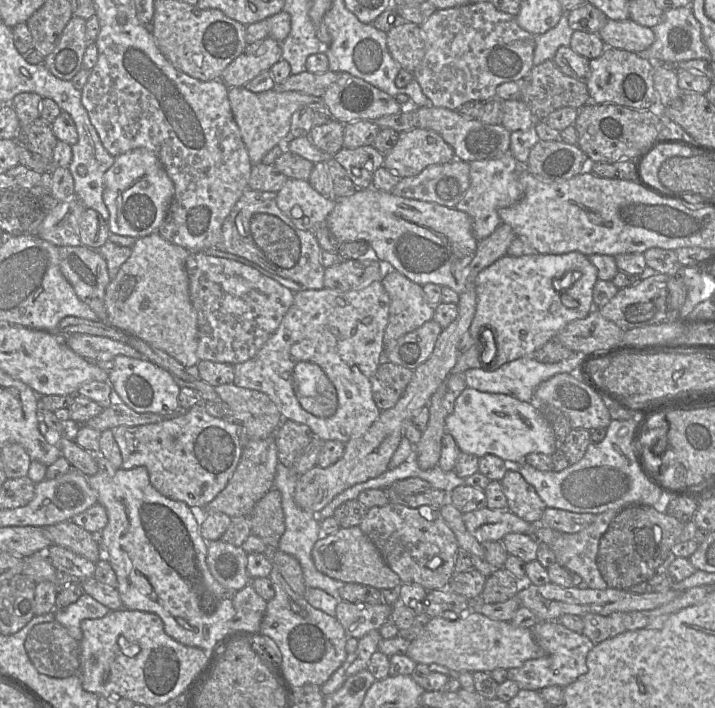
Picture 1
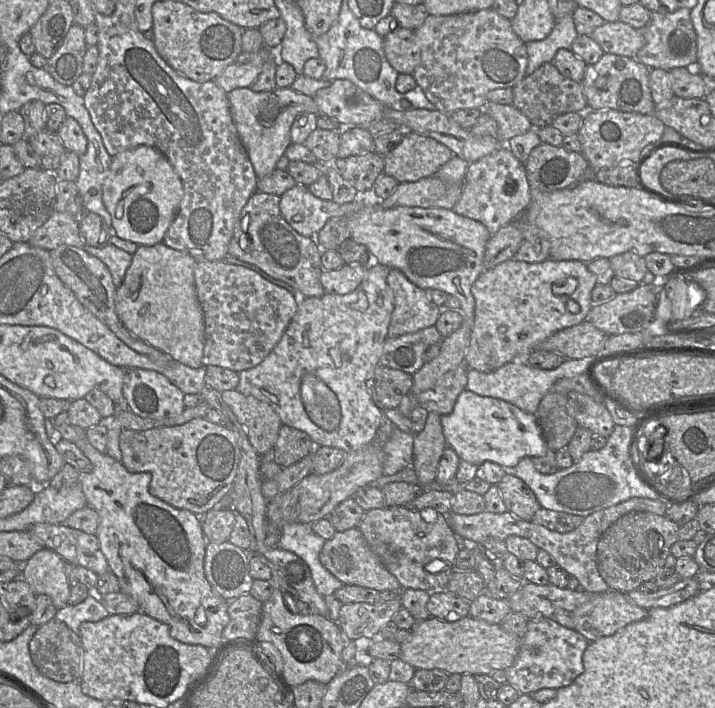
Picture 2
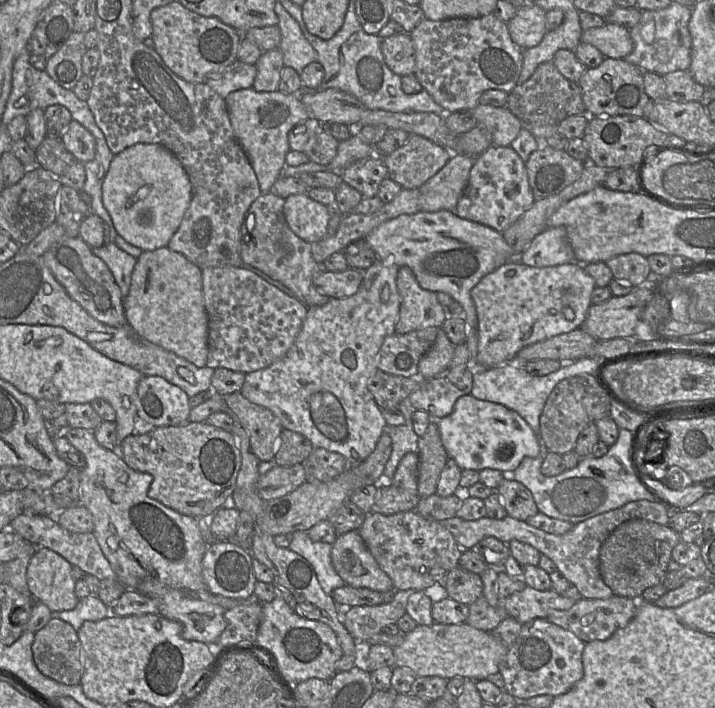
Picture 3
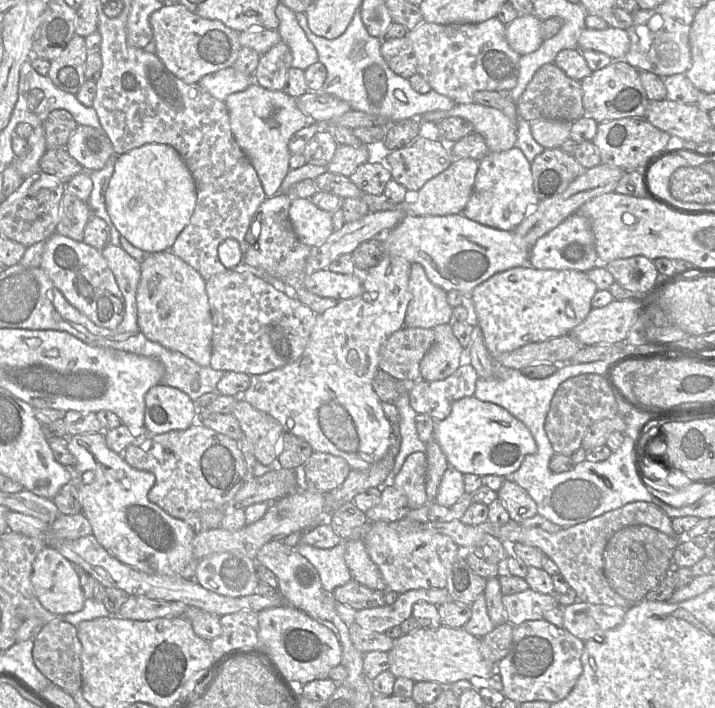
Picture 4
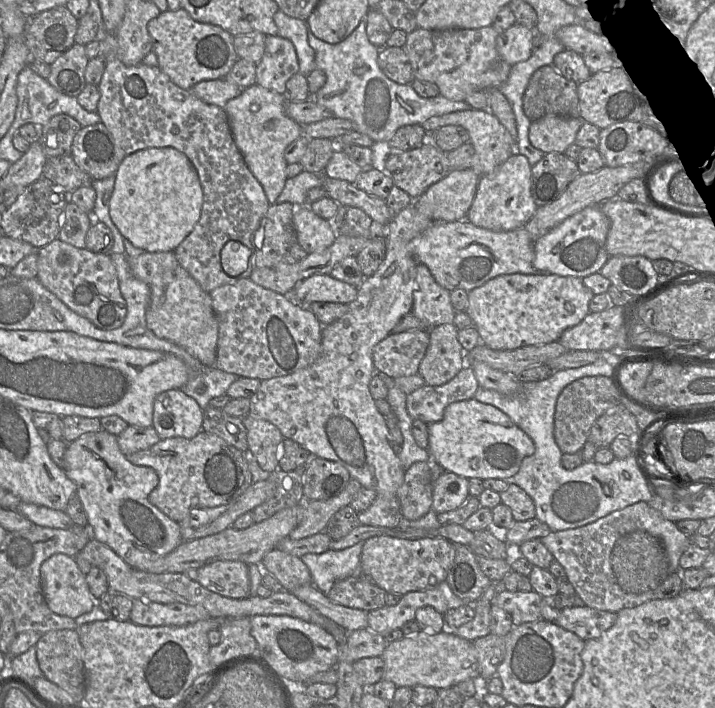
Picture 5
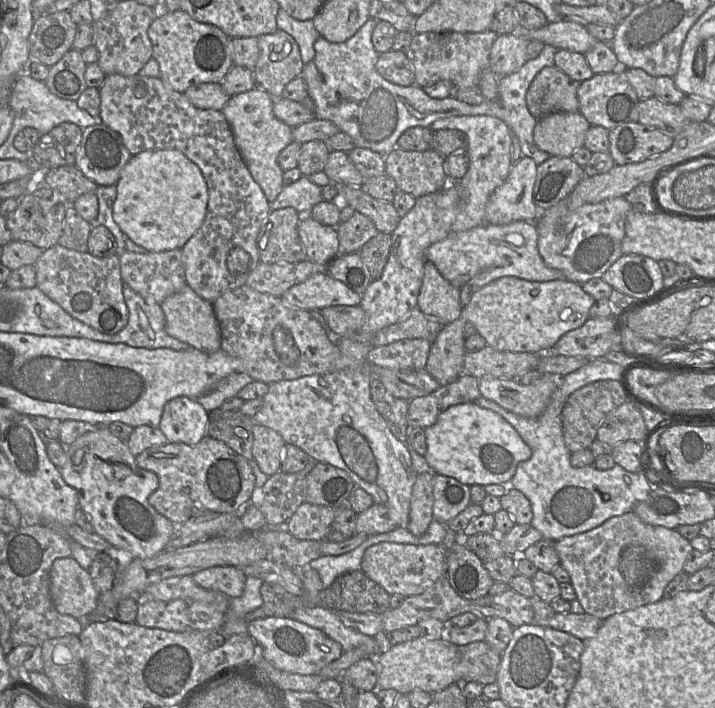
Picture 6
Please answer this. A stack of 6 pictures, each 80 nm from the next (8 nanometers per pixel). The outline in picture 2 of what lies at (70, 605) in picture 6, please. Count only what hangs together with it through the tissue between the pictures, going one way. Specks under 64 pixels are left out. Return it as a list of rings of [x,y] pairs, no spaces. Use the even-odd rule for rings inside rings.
[[[42,548],[21,565],[21,577],[35,595],[49,596],[56,609],[68,605],[70,584],[65,573],[66,561],[54,551]]]

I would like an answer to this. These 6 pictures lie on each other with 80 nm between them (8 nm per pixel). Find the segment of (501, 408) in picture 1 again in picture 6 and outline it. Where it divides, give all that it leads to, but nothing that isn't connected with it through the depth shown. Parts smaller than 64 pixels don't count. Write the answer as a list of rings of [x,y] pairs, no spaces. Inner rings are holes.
[[[475,402],[450,406],[437,418],[436,422],[425,428],[427,451],[424,455],[432,472],[452,477],[468,486],[477,484],[507,484],[516,472],[517,465],[532,456],[531,448],[522,440],[514,427],[502,416],[492,410],[480,407]]]

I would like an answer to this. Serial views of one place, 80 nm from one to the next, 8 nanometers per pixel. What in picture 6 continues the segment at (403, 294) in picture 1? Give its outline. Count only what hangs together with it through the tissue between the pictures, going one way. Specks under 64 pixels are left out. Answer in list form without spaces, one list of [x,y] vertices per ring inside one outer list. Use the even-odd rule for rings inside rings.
[[[426,261],[417,308],[447,325],[461,315],[459,289],[444,279],[432,262]]]

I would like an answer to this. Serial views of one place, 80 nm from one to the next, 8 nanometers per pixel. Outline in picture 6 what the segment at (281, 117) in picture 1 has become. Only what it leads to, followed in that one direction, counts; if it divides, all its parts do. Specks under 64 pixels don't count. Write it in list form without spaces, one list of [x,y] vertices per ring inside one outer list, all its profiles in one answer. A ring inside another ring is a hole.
[[[256,86],[250,91],[232,96],[221,110],[233,133],[239,153],[269,203],[277,198],[284,186],[284,171],[280,168],[277,158],[280,152],[293,141],[292,128],[274,116],[273,103],[274,98]]]

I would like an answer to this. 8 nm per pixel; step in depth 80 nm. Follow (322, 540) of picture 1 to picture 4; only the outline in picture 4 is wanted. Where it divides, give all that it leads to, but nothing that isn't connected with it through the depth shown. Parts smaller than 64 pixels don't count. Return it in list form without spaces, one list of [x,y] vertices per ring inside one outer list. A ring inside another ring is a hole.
[[[343,540],[345,542],[344,559],[351,577],[356,582],[370,588],[386,591],[384,579],[371,560],[363,540]]]

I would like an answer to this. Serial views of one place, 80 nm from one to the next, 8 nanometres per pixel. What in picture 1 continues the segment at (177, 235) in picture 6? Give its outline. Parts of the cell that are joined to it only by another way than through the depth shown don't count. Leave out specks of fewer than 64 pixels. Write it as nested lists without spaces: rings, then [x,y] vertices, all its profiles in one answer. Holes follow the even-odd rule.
[[[137,148],[116,156],[104,175],[103,200],[110,213],[110,232],[134,238],[157,232],[173,196],[174,184],[153,152]]]

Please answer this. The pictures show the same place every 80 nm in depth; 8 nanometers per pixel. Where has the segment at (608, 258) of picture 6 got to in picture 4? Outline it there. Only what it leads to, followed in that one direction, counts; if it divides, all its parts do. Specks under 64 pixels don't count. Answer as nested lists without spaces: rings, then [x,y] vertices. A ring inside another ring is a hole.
[[[572,214],[530,248],[530,265],[536,269],[571,269],[586,273],[599,264],[591,223],[582,214]]]

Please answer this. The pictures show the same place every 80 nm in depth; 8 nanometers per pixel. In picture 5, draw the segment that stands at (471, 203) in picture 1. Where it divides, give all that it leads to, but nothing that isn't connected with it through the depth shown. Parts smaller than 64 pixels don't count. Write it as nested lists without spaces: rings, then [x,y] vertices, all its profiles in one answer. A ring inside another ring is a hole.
[[[515,151],[493,172],[481,176],[466,219],[493,231],[511,231],[524,226],[538,207],[531,195],[531,167],[528,159]]]

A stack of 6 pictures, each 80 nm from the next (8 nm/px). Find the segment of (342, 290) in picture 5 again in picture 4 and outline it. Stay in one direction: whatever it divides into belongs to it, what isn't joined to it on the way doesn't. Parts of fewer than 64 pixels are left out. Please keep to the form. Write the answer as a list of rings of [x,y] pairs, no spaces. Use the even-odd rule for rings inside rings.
[[[324,269],[308,274],[305,278],[305,287],[317,296],[340,301],[358,296],[362,279],[362,274],[357,271],[352,274],[341,274]]]

